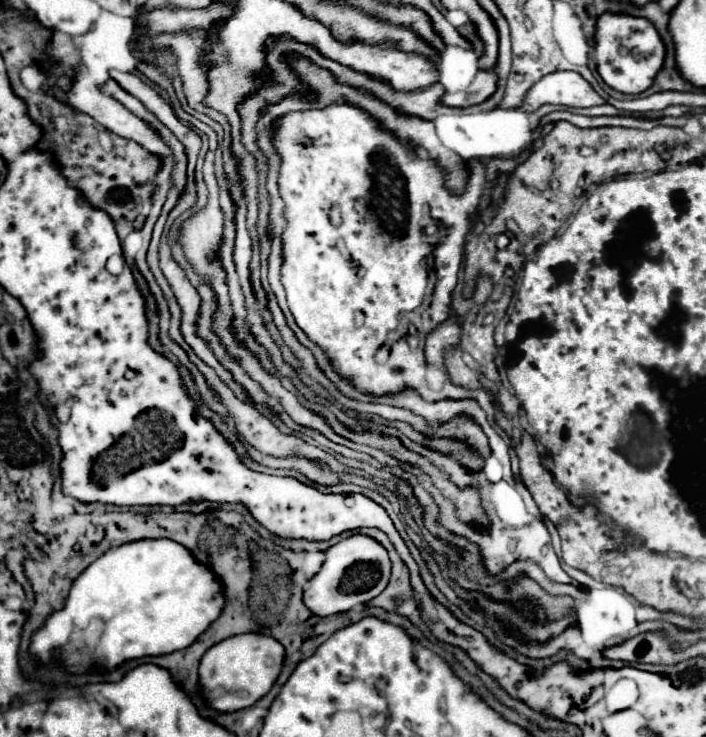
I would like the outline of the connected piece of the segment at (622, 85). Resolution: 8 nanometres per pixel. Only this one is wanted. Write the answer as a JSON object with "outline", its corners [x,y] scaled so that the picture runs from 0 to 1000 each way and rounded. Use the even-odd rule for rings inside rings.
{"outline":[[[864,19],[850,22],[844,33],[844,65],[841,81],[847,87],[847,98],[853,109],[875,125],[904,128],[921,119],[926,103],[941,87],[941,60],[915,24],[895,24],[887,19]]]}

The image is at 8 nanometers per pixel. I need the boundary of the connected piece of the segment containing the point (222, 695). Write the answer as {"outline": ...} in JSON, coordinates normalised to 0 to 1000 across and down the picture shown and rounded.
{"outline":[[[374,860],[329,863],[329,868],[314,868],[312,874],[300,877],[283,896],[280,920],[283,920],[283,931],[286,931],[286,939],[289,939],[289,947],[309,966],[334,966],[334,963],[360,958],[385,934],[388,923],[397,915],[399,896],[402,896],[402,879],[397,879],[397,874],[391,874],[391,868],[385,868],[382,863],[374,863]]]}

